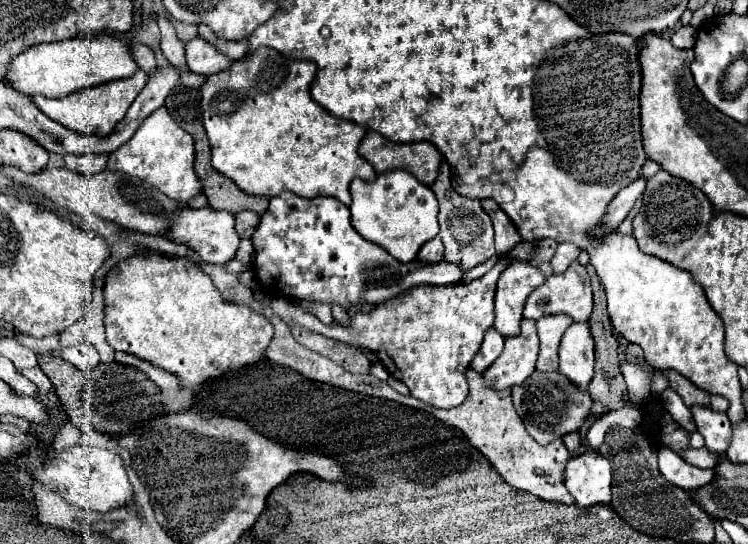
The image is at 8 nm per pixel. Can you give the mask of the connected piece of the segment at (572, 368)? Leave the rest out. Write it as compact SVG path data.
M574 322L560 344L560 372L568 376L578 388L588 390L588 380L594 374L594 336L590 330L590 322Z

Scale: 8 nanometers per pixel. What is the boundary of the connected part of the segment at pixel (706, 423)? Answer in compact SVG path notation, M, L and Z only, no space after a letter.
M700 404L690 406L690 412L696 422L696 430L704 436L704 442L706 442L704 446L710 452L724 454L730 444L730 438L732 438L732 428L730 428L728 416L720 414L720 412L712 412L710 408L700 406Z

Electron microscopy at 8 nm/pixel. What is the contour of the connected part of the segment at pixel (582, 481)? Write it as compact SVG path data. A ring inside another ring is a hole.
M584 452L570 458L566 466L566 488L582 508L594 504L610 504L612 468L608 460L596 452Z

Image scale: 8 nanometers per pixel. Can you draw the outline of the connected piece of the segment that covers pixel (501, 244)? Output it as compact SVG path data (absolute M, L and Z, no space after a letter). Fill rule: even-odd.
M484 198L484 200L480 200L480 204L488 212L488 216L492 218L494 232L496 232L496 252L498 252L498 256L506 254L508 250L512 250L520 242L520 234L516 232L512 220L508 220L508 216L500 210L500 206L492 198Z

